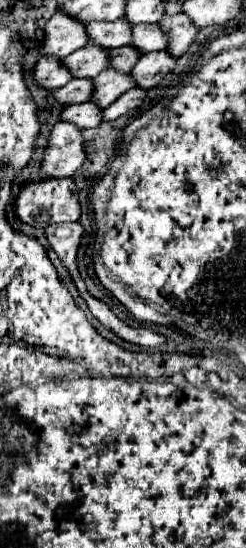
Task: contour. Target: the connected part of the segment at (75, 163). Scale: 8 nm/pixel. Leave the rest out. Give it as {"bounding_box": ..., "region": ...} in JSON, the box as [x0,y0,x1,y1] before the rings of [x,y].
{"bounding_box":[43,121,87,177],"region":[[[61,121],[53,127],[49,145],[43,157],[45,177],[69,177],[87,163],[87,151],[83,143],[83,131],[69,121]]]}

